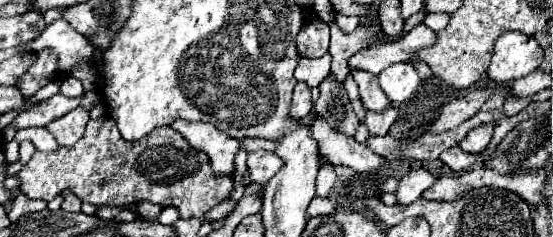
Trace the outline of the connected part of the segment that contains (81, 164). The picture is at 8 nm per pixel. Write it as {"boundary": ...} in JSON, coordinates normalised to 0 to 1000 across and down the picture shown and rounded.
{"boundary":[[[179,494],[172,511],[161,511],[154,570],[146,578],[146,595],[139,595],[139,612],[132,612],[132,629],[107,620],[96,646],[67,637],[60,654],[60,671],[31,730],[31,755],[38,772],[34,806],[45,814],[52,840],[92,848],[114,797],[128,797],[146,848],[168,857],[175,873],[183,873],[183,865],[193,865],[193,873],[244,865],[251,848],[273,848],[291,873],[313,865],[324,882],[327,924],[367,916],[371,890],[389,873],[396,848],[410,840],[421,797],[421,755],[392,747],[378,713],[378,671],[363,637],[345,629],[342,603],[327,578],[327,561],[320,561],[313,536],[277,544],[277,561],[269,561],[269,578],[259,578],[255,595],[237,603],[219,578],[219,561],[215,561],[212,527],[204,527],[201,494]]]}

